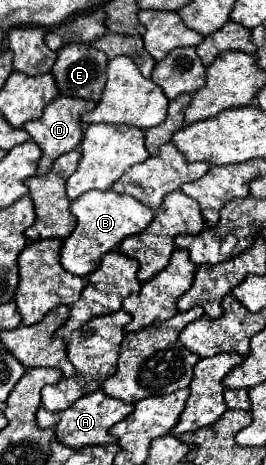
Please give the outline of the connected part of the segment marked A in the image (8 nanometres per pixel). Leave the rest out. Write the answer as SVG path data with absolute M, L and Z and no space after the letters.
M98 388L92 394L86 394L84 398L76 400L68 410L62 412L48 412L46 408L38 408L36 412L36 420L40 428L52 428L56 432L56 438L70 446L70 448L84 448L84 446L94 446L94 444L112 444L116 442L114 436L108 434L108 430L124 420L128 414L134 412L134 404L124 404L122 400L114 400L110 396L104 394L102 388Z

